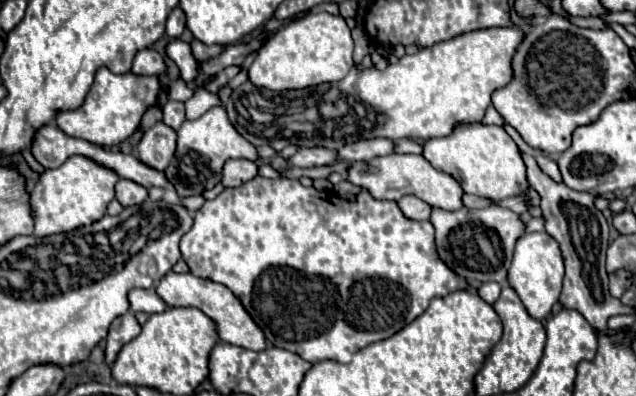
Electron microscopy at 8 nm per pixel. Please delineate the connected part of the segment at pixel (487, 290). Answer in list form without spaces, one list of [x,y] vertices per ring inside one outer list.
[[[486,282],[486,284],[482,284],[480,288],[478,288],[478,294],[480,294],[480,298],[482,300],[486,300],[488,304],[494,304],[496,300],[498,300],[498,296],[500,296],[500,284],[498,282]]]

